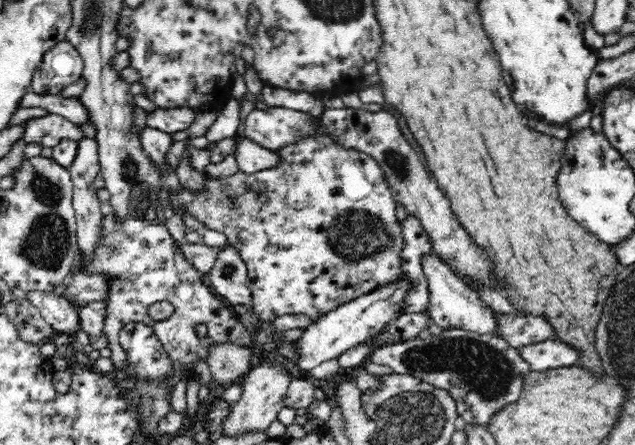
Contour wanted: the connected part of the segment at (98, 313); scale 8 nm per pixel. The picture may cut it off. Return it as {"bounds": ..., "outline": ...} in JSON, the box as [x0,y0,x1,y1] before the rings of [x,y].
{"bounds":[77,300,106,349],"outline":[[[104,300],[90,301],[77,307],[80,330],[89,335],[89,349],[103,349],[106,339],[102,334],[102,319],[104,318]]]}

